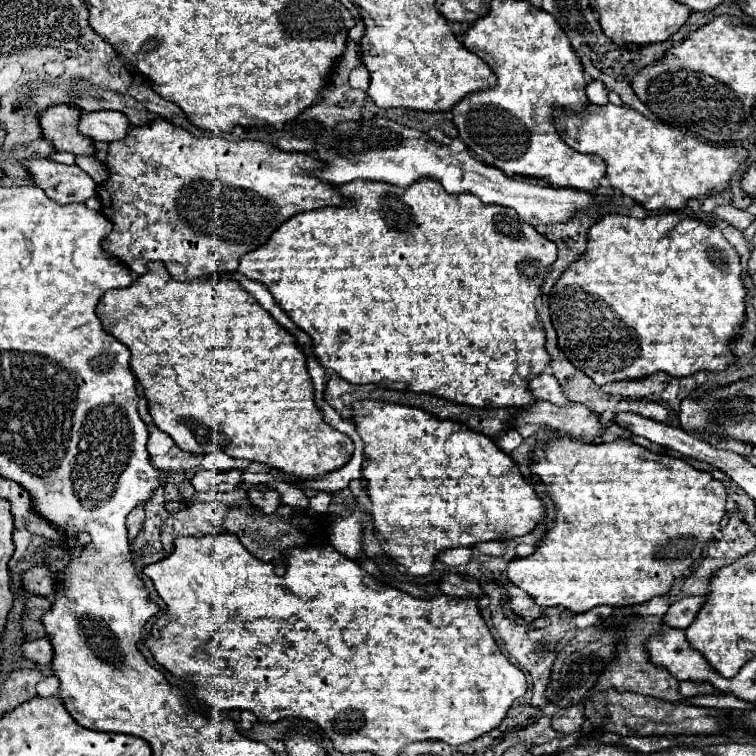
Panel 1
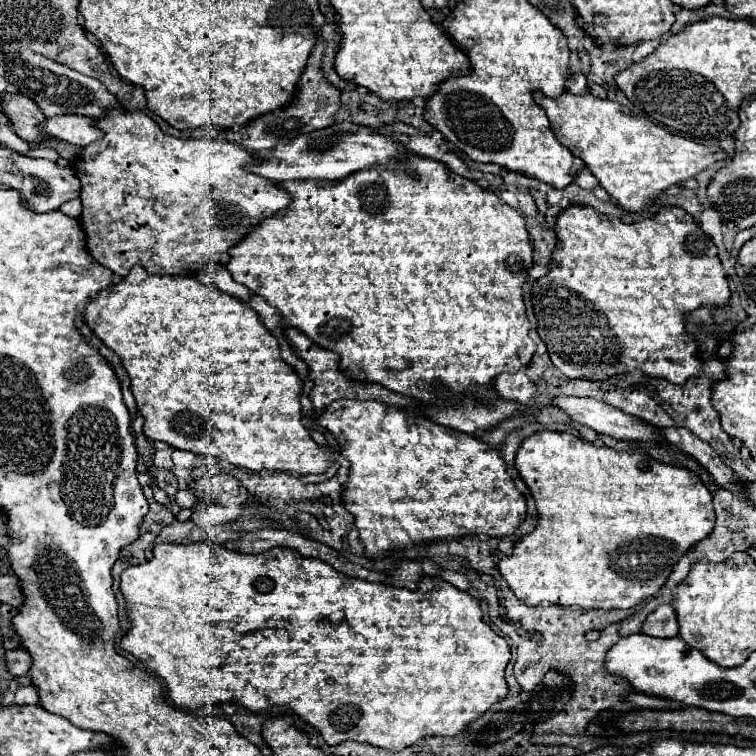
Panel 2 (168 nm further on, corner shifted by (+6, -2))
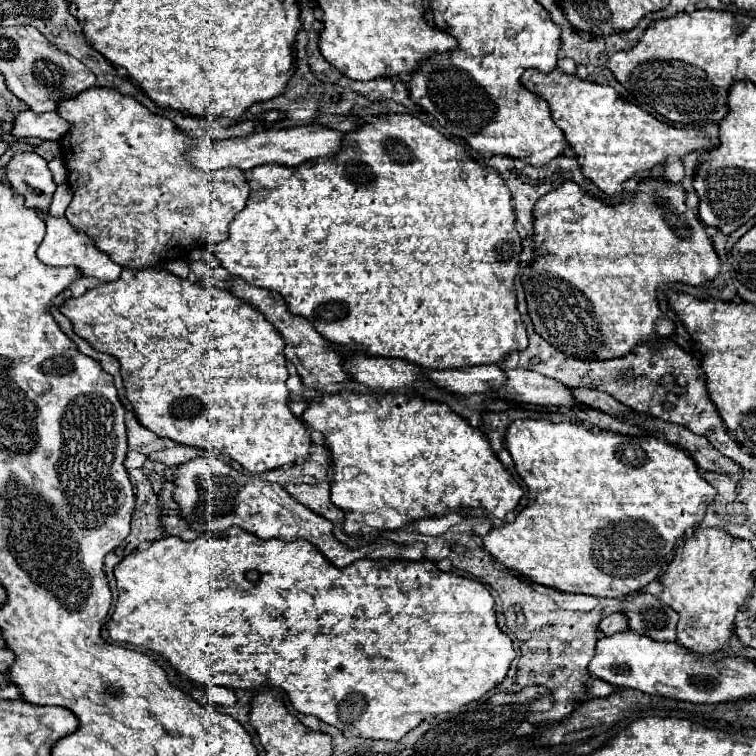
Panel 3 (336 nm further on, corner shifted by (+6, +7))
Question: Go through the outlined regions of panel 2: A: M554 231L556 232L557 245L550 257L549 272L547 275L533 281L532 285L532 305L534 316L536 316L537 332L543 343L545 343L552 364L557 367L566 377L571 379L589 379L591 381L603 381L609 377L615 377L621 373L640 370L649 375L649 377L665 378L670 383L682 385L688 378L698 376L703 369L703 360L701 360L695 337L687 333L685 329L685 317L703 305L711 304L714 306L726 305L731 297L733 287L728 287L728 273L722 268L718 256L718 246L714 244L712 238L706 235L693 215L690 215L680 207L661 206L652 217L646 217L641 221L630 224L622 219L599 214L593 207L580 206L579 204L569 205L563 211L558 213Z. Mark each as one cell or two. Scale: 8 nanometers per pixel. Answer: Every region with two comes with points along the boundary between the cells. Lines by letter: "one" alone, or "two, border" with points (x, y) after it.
A: one

